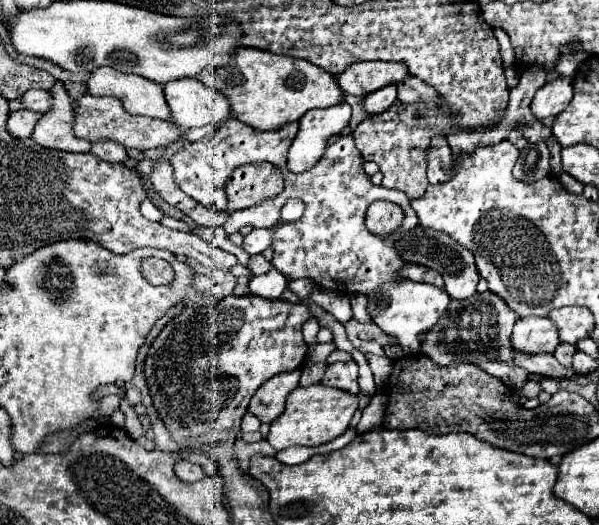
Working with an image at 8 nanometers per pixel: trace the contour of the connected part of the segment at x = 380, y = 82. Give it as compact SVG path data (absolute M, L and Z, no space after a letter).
M356 62L356 66L348 66L336 80L346 94L366 96L384 86L398 84L406 74L408 68L402 62Z

